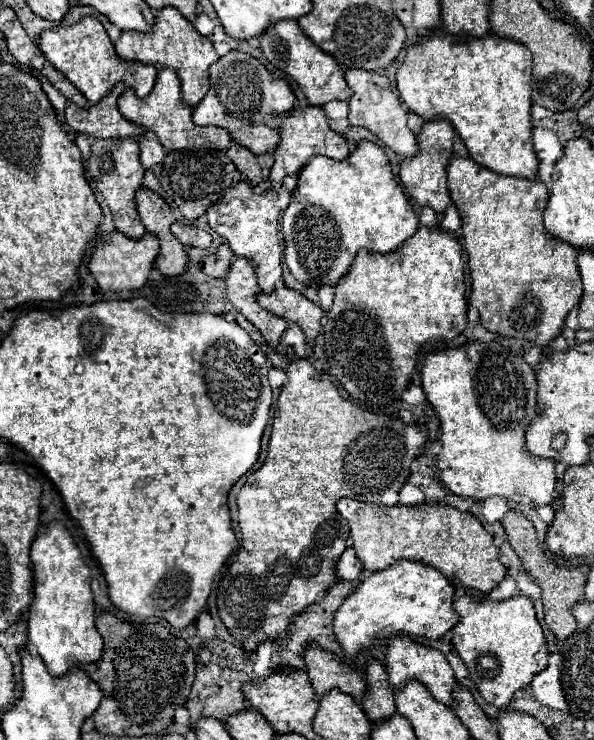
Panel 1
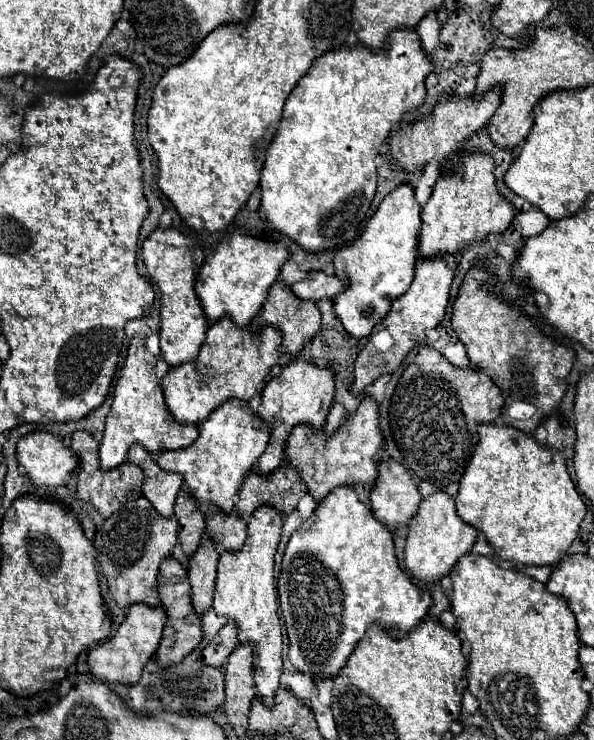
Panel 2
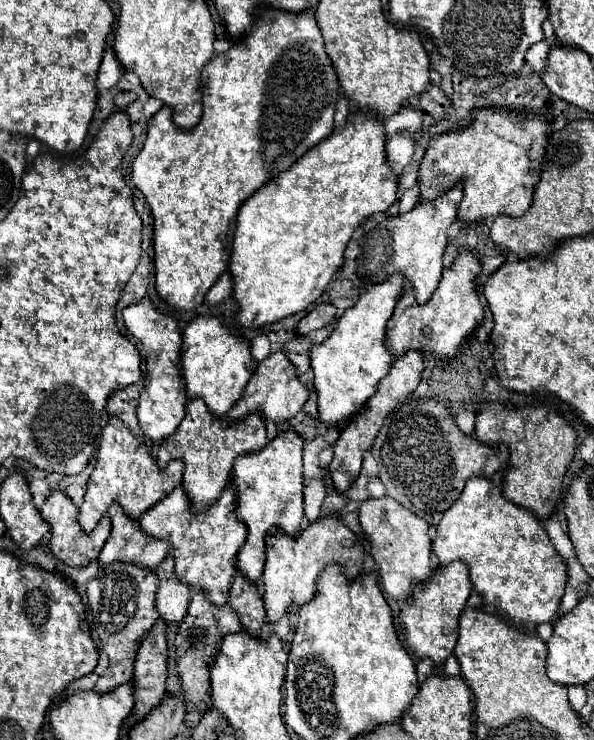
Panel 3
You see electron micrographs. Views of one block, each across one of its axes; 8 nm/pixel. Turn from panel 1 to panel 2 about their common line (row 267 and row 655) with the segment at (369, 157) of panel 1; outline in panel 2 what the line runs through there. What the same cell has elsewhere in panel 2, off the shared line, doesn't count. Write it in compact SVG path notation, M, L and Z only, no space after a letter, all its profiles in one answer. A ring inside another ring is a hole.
M354 488L332 490L314 514L290 536L278 576L278 598L290 640L288 660L314 682L334 680L372 624L386 626L394 638L406 638L424 620L432 604L430 594L414 586L400 570L394 556L392 532L372 516Z

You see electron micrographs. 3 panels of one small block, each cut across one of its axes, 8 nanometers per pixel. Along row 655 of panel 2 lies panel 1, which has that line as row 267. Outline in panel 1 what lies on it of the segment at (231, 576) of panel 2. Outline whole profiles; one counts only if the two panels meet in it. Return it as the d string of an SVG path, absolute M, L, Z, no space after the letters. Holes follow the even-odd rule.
M238 182L236 186L228 188L224 196L218 200L218 206L208 208L208 224L210 228L224 238L224 242L234 250L236 256L246 258L258 276L258 286L264 294L270 294L276 290L276 282L282 278L282 244L278 240L278 218L280 208L276 206L278 194L274 190L266 194L254 194L252 186L248 182Z

